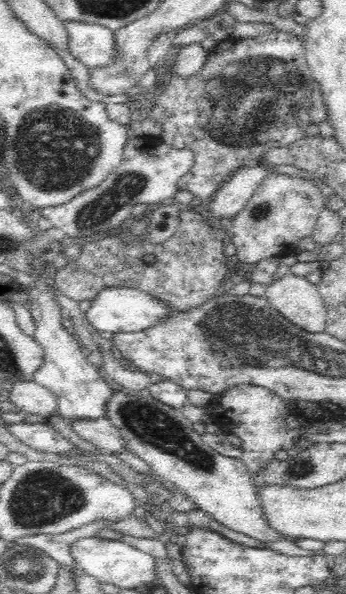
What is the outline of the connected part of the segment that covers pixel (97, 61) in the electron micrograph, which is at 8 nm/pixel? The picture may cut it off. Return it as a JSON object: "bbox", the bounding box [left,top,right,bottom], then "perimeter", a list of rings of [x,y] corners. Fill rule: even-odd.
{"bbox":[66,22,115,69],"perimeter":[[[66,22],[68,46],[72,56],[89,69],[101,67],[115,61],[115,31],[98,24]]]}

